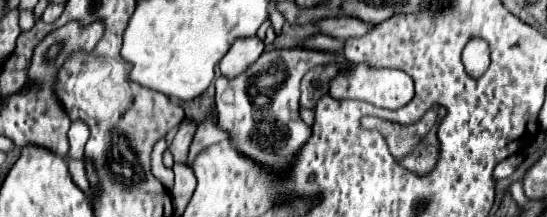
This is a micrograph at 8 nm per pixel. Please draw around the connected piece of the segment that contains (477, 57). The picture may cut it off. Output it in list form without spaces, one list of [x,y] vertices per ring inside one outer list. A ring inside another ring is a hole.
[[[470,38],[464,48],[464,66],[466,72],[474,78],[478,78],[488,68],[488,44],[484,38]]]

